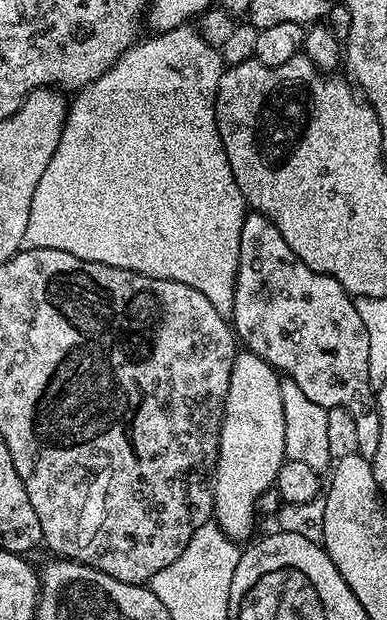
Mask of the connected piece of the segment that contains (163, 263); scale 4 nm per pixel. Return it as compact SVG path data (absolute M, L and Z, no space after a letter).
M192 25L175 27L151 37L153 39L144 37L133 43L129 51L111 69L102 73L102 77L75 92L76 100L71 100L62 137L58 141L58 149L54 149L54 157L50 157L46 173L42 173L38 189L34 189L34 201L30 201L30 221L26 225L24 247L62 249L62 253L74 253L74 257L82 257L82 261L105 263L118 269L130 269L150 277L190 285L190 289L198 289L198 293L202 293L202 297L206 297L206 301L210 301L210 305L214 305L214 309L218 309L220 315L228 317L231 316L234 305L238 241L242 237L246 204L242 197L242 189L238 189L238 181L234 181L234 173L230 169L230 161L226 157L226 149L222 145L216 124L216 90L222 74L222 55L217 48L210 46L199 30Z

